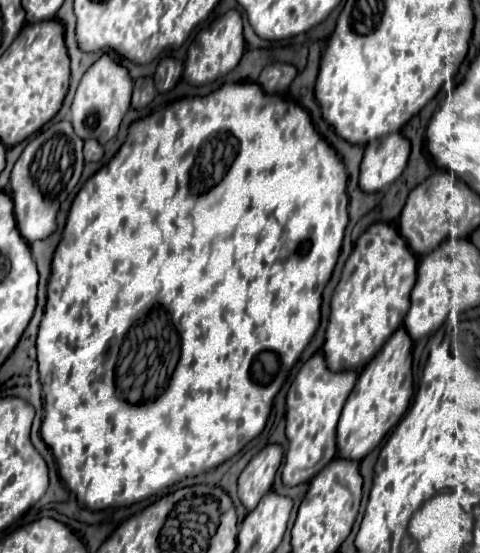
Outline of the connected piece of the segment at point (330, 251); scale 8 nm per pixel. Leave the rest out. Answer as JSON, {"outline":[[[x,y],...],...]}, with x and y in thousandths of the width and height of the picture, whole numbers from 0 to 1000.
{"outline":[[[508,148],[504,152],[467,152],[463,159],[454,159],[450,166],[433,170],[433,174],[379,177],[379,181],[371,181],[363,188],[350,188],[346,195],[338,195],[329,203],[317,203],[300,217],[288,217],[288,221],[279,221],[271,228],[267,250],[254,260],[254,268],[246,271],[246,278],[171,336],[171,344],[163,347],[163,354],[154,358],[154,365],[146,373],[138,412],[129,420],[129,434],[125,434],[125,441],[117,448],[117,459],[113,459],[113,470],[108,470],[108,499],[104,499],[104,510],[100,510],[100,546],[96,546],[96,561],[92,561],[92,571],[88,571],[88,593],[79,597],[79,615],[75,615],[75,637],[79,637],[79,658],[83,658],[83,691],[88,691],[88,705],[92,705],[92,763],[88,763],[83,785],[88,785],[88,796],[100,803],[100,810],[108,814],[113,828],[117,828],[125,864],[158,893],[163,908],[171,908],[188,922],[275,915],[275,911],[283,911],[292,904],[304,904],[313,897],[325,897],[333,890],[342,890],[346,882],[375,872],[379,864],[413,861],[421,854],[454,846],[475,828],[496,821],[525,792],[533,792],[550,778],[554,759],[558,759],[563,741],[567,741],[571,716],[579,712],[579,705],[596,691],[608,662],[617,658],[617,651],[625,647],[625,640],[633,637],[633,629],[642,626],[646,611],[654,608],[654,600],[658,600],[658,593],[667,586],[671,528],[675,528],[675,521],[679,521],[679,514],[683,514],[683,506],[692,499],[696,481],[700,481],[708,445],[713,445],[713,427],[717,427],[717,416],[725,409],[721,329],[725,329],[725,315],[721,315],[717,293],[696,275],[696,268],[679,253],[671,253],[671,246],[654,235],[638,199],[625,195],[617,184],[592,177],[592,174],[554,170],[538,152],[508,152]]]}

